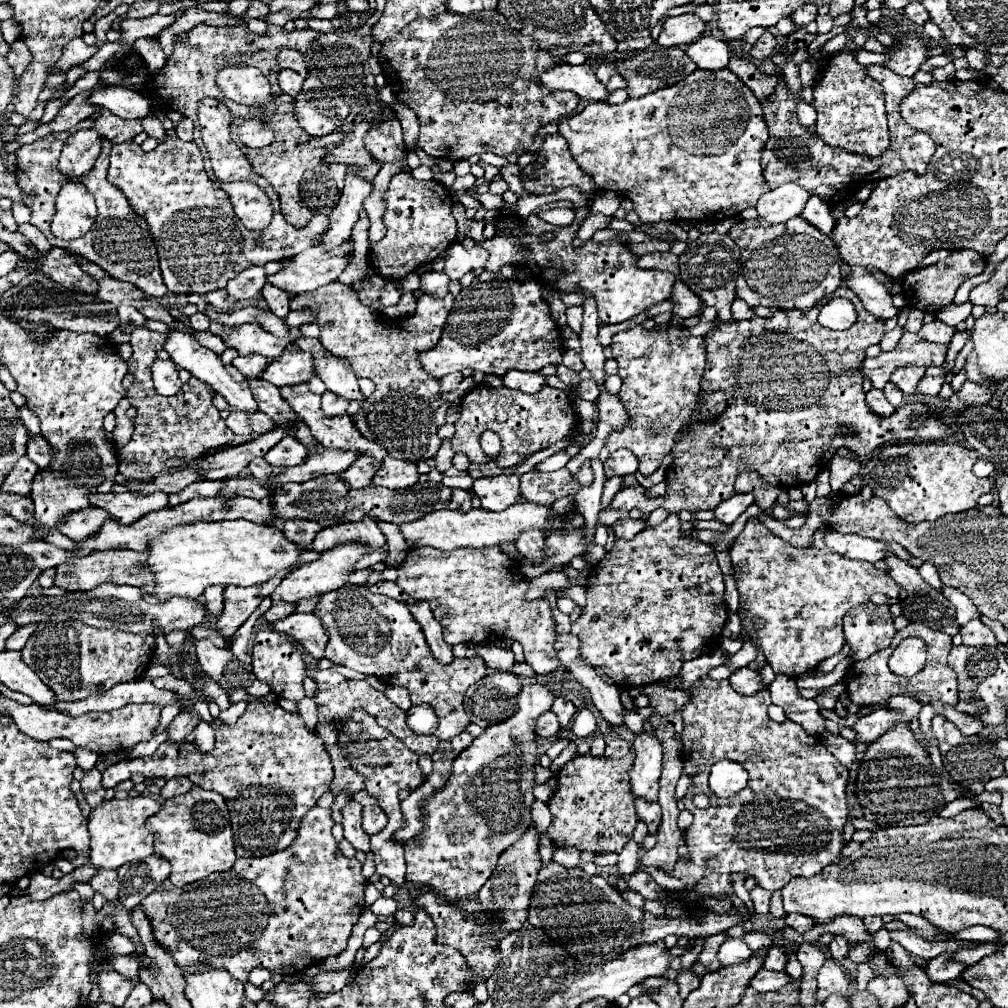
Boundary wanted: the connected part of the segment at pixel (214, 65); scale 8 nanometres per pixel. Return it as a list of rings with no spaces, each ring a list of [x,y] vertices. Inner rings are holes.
[[[196,25],[194,29],[186,31],[186,41],[174,41],[174,51],[168,57],[166,65],[150,75],[152,79],[140,89],[144,95],[152,97],[152,103],[164,103],[164,111],[174,111],[182,117],[188,117],[196,121],[196,103],[204,97],[216,97],[224,101],[220,87],[216,85],[216,75],[224,65],[250,65],[258,67],[270,81],[278,79],[280,65],[276,61],[276,55],[282,49],[296,49],[300,53],[306,53],[312,45],[312,41],[318,37],[318,31],[312,29],[296,29],[296,31],[284,31],[282,27],[268,27],[266,35],[258,35],[248,31],[246,25],[236,27],[210,27],[210,25]]]

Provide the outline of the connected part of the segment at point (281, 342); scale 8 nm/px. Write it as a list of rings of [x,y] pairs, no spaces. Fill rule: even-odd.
[[[210,323],[210,331],[220,335],[224,343],[228,347],[234,347],[240,355],[260,353],[268,357],[268,361],[276,361],[284,353],[286,345],[293,344],[302,337],[299,327],[293,327],[289,330],[290,334],[287,338],[278,339],[266,329],[262,329],[258,323],[246,323],[240,327],[224,327],[218,323]],[[292,337],[295,337],[293,341],[291,341]]]

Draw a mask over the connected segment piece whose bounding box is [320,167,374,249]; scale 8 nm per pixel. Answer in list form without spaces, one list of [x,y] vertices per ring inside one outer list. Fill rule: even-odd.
[[[346,169],[346,177],[344,177],[344,189],[342,189],[342,197],[338,201],[338,205],[334,207],[334,211],[328,215],[330,217],[330,229],[324,235],[324,239],[320,241],[320,245],[324,245],[326,249],[332,249],[334,245],[340,245],[340,241],[350,237],[350,231],[354,227],[354,223],[358,221],[358,213],[364,205],[364,199],[372,193],[372,183],[364,177],[360,177],[354,169]]]

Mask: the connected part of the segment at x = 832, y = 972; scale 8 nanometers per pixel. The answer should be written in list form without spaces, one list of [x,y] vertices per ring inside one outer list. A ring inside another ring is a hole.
[[[826,959],[826,963],[820,967],[820,971],[816,973],[816,1003],[824,1003],[828,995],[840,993],[840,995],[848,995],[852,981],[848,979],[846,971],[834,961],[834,959]]]

